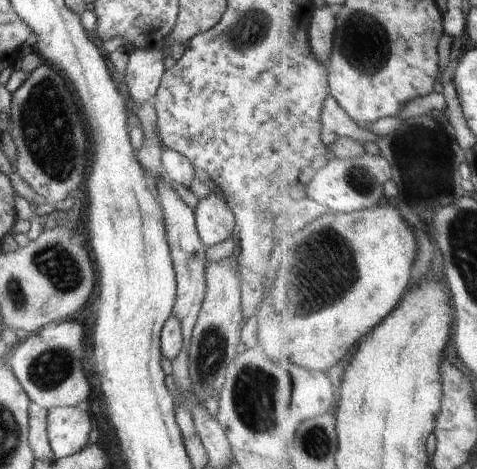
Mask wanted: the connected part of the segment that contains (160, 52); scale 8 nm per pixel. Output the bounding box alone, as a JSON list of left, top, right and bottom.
[124,45,166,105]

